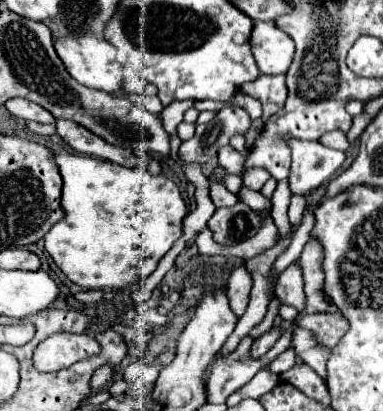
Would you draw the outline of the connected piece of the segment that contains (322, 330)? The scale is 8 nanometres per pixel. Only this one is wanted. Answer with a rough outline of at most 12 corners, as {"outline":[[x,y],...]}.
{"outline":[[341,313],[297,315],[321,347],[333,349],[347,333]]}

